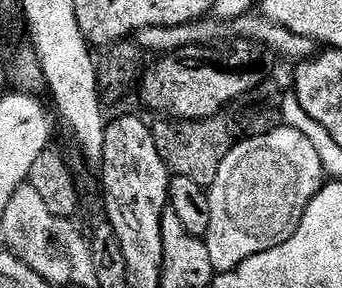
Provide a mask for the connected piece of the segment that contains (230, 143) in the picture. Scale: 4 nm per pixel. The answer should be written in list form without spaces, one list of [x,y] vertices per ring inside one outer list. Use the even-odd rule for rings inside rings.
[[[265,81],[260,87],[253,89],[250,94],[243,95],[241,99],[231,103],[230,106],[218,112],[209,119],[197,119],[195,121],[156,121],[151,124],[152,136],[158,145],[158,153],[162,153],[162,161],[168,166],[169,172],[178,177],[190,177],[190,181],[198,181],[198,185],[209,188],[214,185],[214,177],[226,161],[228,154],[242,141],[253,139],[259,135],[270,133],[275,127],[281,126],[282,97],[284,91],[273,81]]]

